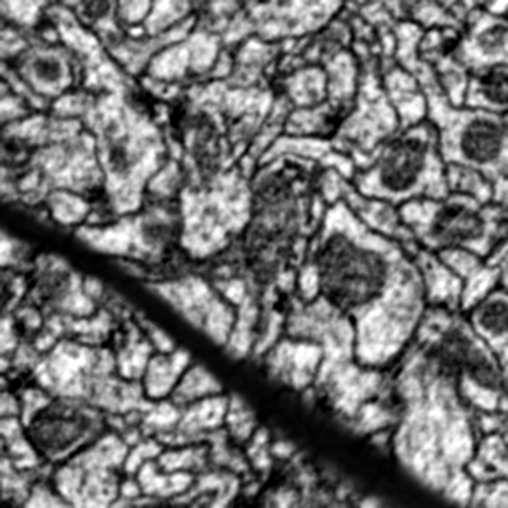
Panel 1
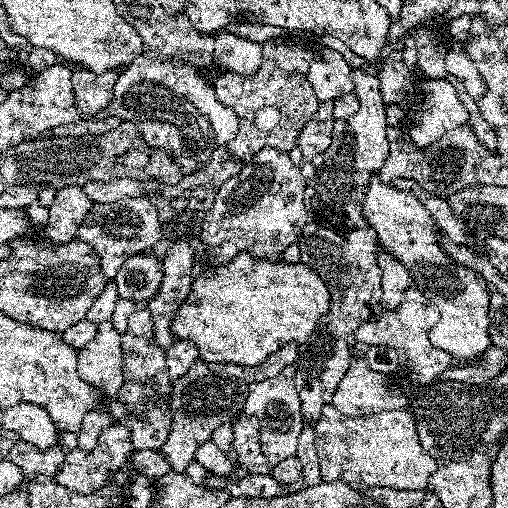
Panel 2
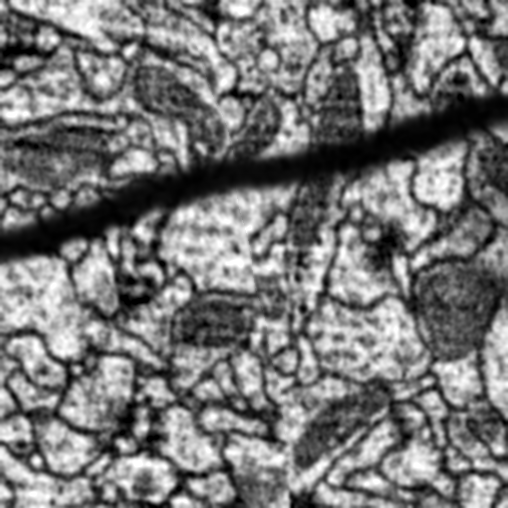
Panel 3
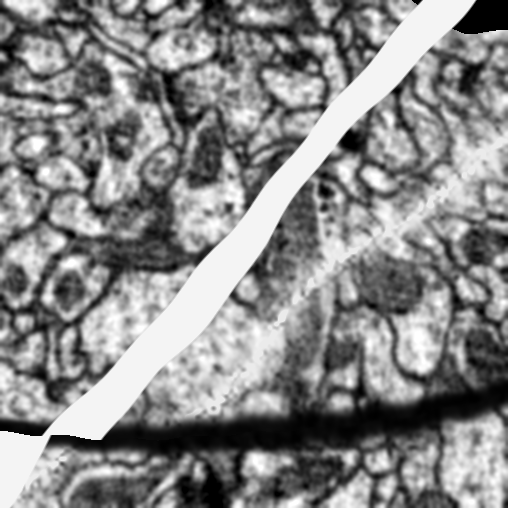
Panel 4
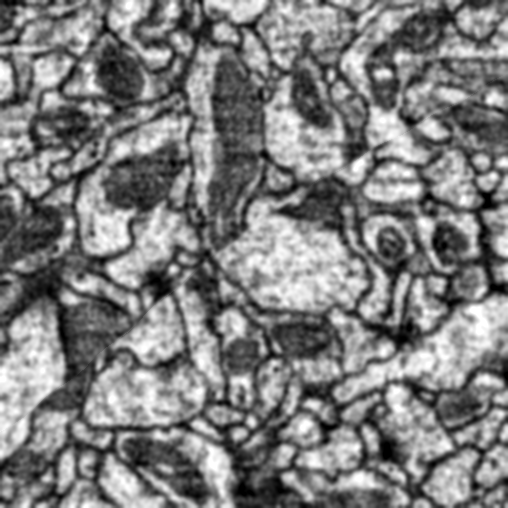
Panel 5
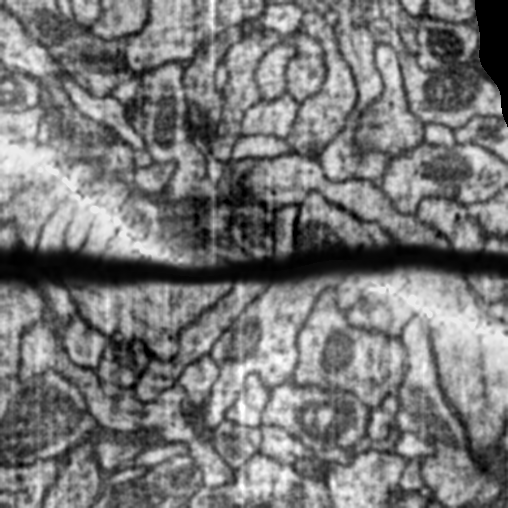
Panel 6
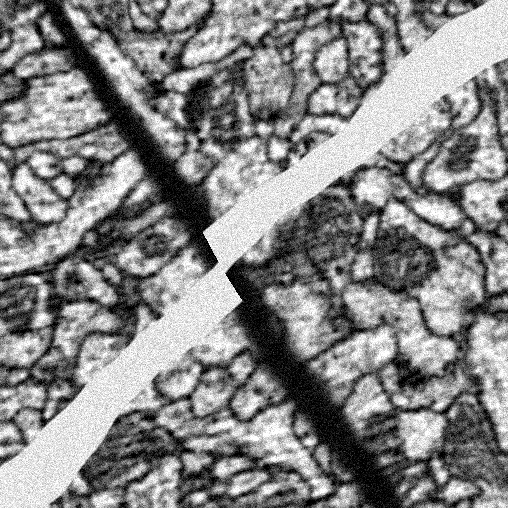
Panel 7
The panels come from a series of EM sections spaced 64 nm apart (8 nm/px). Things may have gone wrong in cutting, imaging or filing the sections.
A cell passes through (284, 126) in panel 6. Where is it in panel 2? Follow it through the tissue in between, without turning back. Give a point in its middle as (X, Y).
(348, 105)

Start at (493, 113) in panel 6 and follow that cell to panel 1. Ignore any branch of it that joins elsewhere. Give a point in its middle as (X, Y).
(476, 139)

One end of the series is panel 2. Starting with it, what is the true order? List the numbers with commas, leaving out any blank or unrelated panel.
2, 3, 5, 4, 1, 7, 6

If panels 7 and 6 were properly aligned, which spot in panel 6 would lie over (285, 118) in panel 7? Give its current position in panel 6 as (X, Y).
(220, 135)

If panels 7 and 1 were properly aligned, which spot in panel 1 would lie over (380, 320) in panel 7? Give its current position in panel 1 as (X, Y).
(313, 334)

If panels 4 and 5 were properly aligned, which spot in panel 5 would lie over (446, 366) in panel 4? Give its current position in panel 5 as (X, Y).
(76, 244)

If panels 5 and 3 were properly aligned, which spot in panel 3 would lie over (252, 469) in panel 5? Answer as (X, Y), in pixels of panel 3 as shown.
(263, 464)

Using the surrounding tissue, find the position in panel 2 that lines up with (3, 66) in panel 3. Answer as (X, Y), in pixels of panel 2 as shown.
(1, 84)

